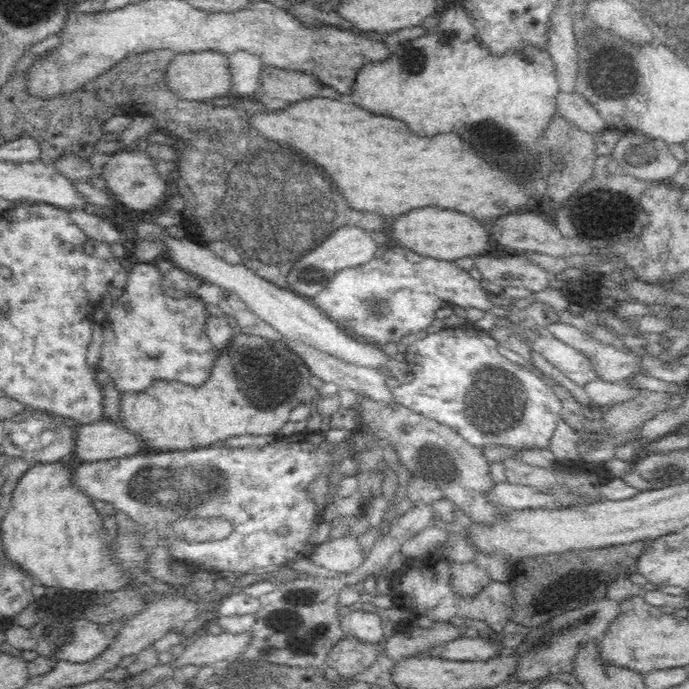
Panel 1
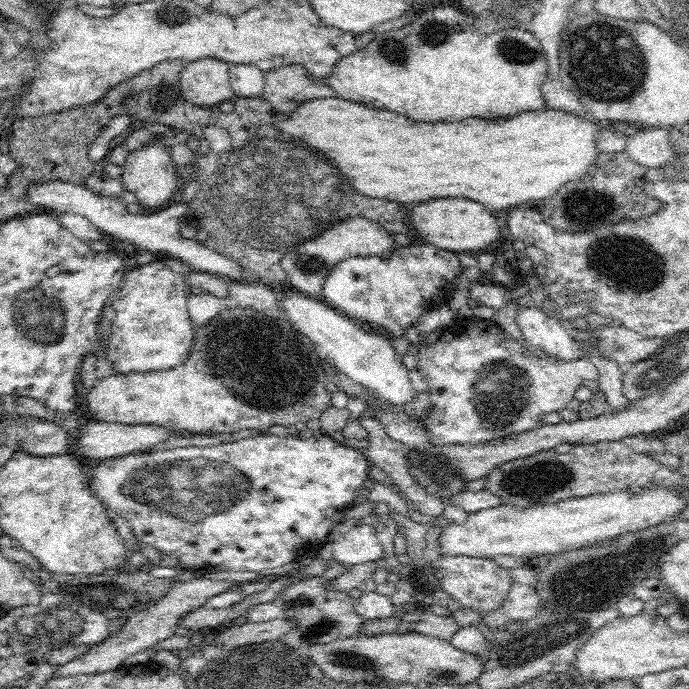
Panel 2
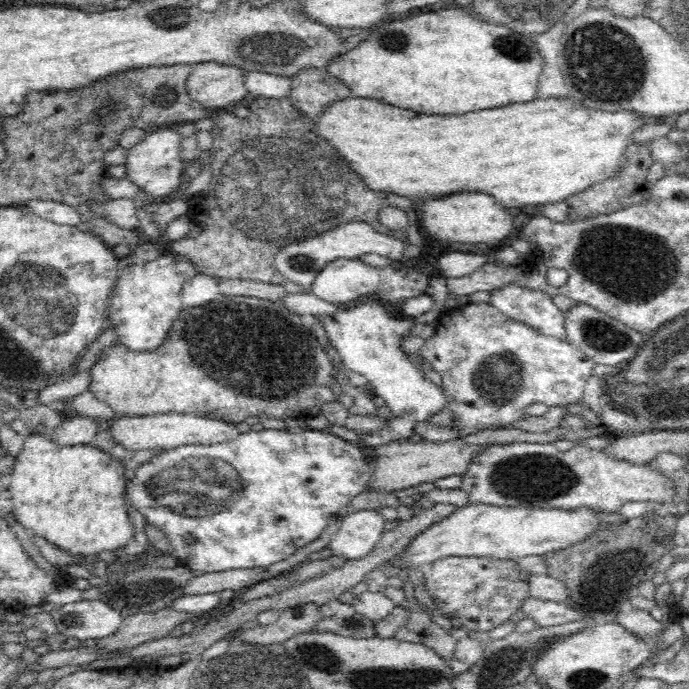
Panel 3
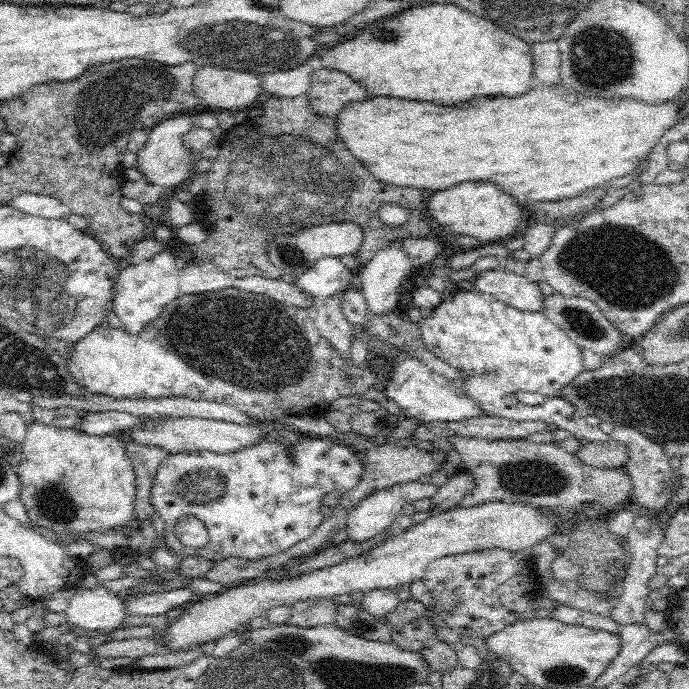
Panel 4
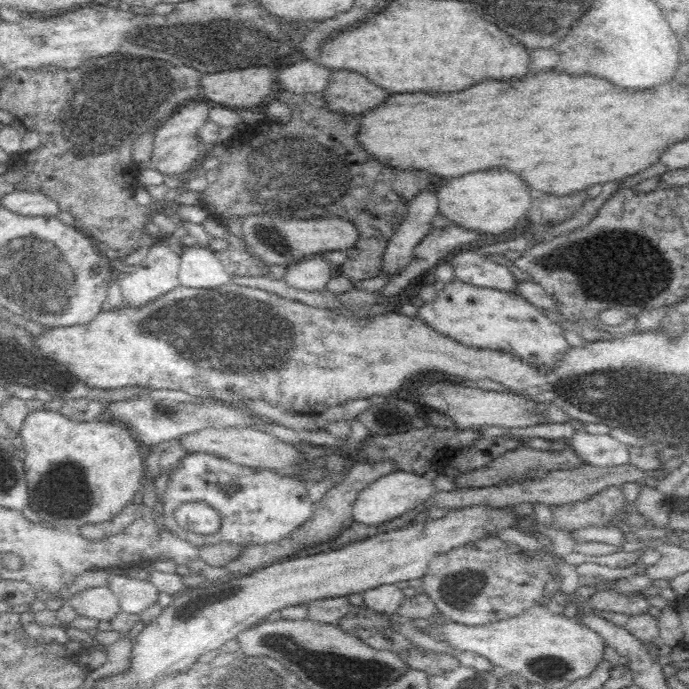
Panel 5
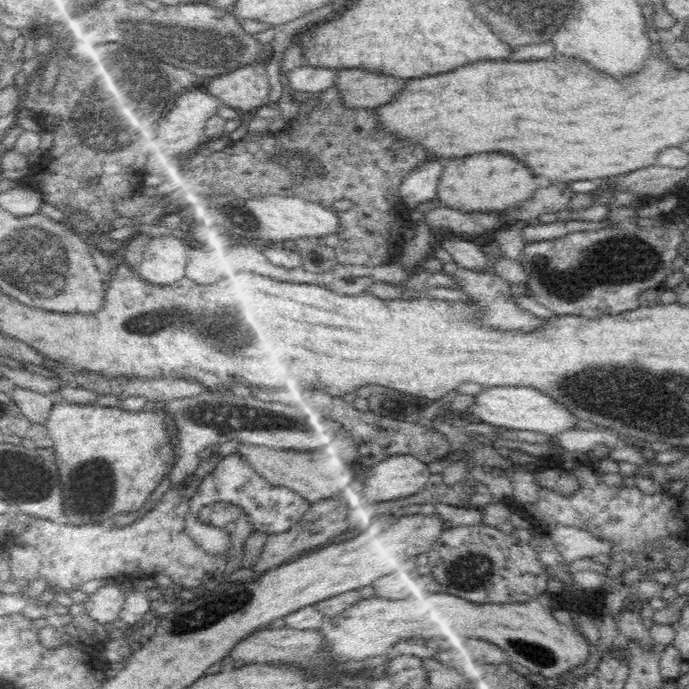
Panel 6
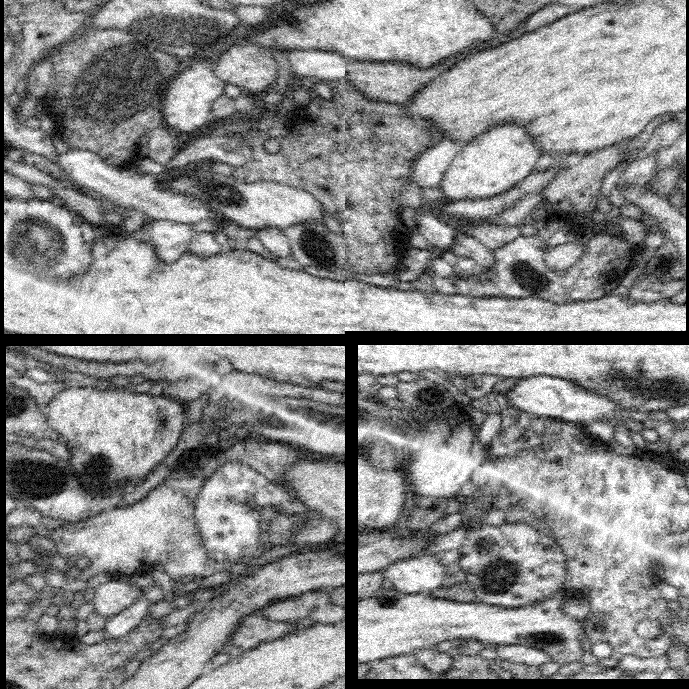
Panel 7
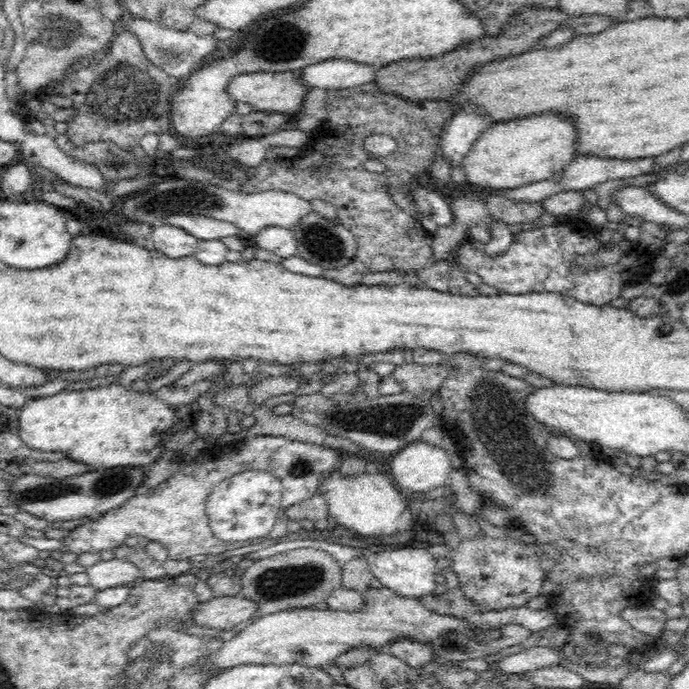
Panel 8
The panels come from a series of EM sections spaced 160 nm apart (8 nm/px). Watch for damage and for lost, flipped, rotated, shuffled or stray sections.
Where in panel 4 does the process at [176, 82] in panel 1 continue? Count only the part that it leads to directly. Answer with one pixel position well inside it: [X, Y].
[231, 90]

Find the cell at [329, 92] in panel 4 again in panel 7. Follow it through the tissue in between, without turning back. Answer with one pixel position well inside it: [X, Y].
[396, 82]

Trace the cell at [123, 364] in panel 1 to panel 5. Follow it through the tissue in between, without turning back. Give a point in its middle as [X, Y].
[159, 272]

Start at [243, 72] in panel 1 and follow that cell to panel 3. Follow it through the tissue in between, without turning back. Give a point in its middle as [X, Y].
[263, 85]

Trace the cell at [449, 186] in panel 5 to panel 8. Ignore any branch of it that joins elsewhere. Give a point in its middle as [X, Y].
[523, 151]

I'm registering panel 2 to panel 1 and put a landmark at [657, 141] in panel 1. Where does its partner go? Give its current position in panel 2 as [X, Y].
[651, 139]

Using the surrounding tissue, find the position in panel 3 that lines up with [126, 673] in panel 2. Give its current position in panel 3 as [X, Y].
[132, 676]

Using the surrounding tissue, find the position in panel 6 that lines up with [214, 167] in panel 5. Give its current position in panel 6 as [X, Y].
[206, 163]

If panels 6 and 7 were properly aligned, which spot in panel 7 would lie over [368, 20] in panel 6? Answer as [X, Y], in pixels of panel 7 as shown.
[361, 18]

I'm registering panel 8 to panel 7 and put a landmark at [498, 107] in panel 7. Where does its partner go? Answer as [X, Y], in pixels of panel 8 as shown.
[507, 116]

